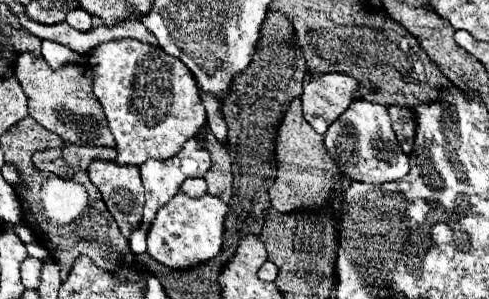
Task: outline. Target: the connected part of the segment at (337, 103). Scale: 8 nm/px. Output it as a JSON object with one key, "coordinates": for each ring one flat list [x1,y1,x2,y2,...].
{"coordinates":[[323,73,317,79,305,79,303,85,303,117,317,133,325,133,329,125,349,107,357,93,357,81,345,73]]}

